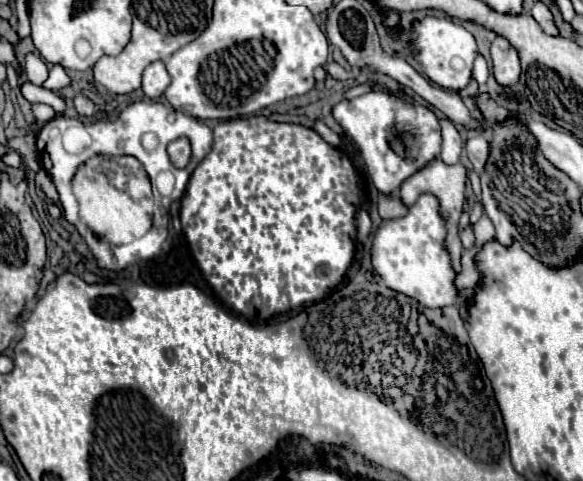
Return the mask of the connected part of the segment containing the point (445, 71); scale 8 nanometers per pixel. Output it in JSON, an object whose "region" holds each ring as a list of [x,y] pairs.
{"region":[[[434,16],[416,22],[414,32],[416,32],[414,46],[418,48],[418,60],[422,62],[428,80],[448,90],[456,90],[456,92],[462,90],[470,80],[472,62],[478,54],[474,36],[464,26],[452,22],[450,18],[434,18]]]}

